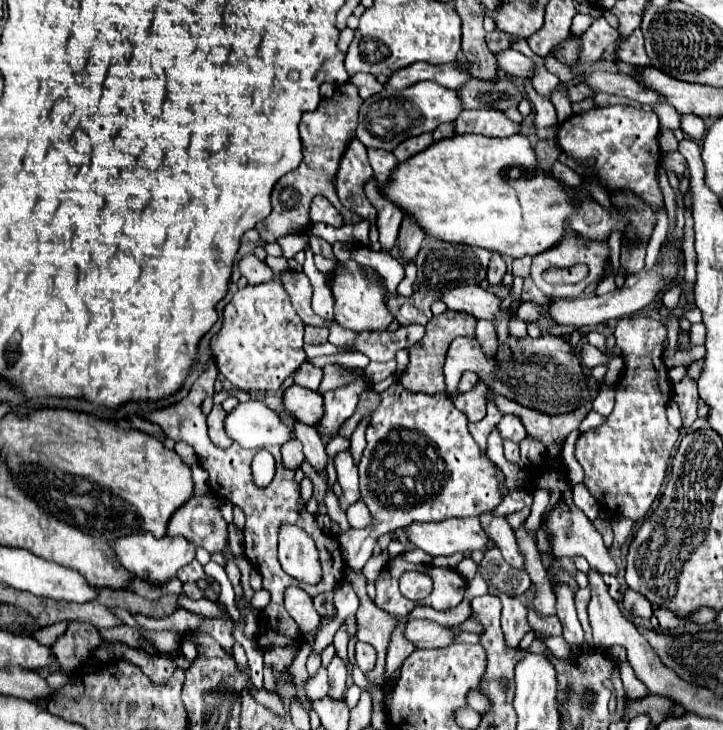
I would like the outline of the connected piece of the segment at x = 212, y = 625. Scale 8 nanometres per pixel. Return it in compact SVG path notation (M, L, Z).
M227 611L224 617L222 619L206 618L202 623L202 627L200 627L200 631L210 633L222 645L224 651L232 653L235 642L232 636L233 621Z

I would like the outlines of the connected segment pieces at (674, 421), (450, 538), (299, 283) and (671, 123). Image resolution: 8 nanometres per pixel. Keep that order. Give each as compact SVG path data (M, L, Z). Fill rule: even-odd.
M671 400L667 406L666 414L668 421L674 427L680 429L682 427L682 417L677 403Z
M478 517L410 523L404 527L404 533L414 547L432 557L476 551L484 549L488 543L488 535L484 533Z
M284 271L280 277L282 277L282 285L292 301L292 307L300 315L304 325L314 325L314 327L330 327L332 325L330 319L324 319L312 311L312 285L304 273Z
M656 103L656 105L652 105L652 111L656 111L662 129L674 131L674 129L680 127L680 113L672 105L668 105L668 103Z

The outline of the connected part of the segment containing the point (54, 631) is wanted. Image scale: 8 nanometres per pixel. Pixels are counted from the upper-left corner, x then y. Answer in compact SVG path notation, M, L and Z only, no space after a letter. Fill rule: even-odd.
M60 622L33 632L32 636L41 645L52 646L62 636L68 627L67 622Z

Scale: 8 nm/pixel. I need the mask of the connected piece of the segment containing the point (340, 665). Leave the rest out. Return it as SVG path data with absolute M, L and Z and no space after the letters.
M336 653L334 659L328 665L328 675L330 675L330 697L332 699L342 699L346 691L346 679L348 679L348 665L344 659Z

